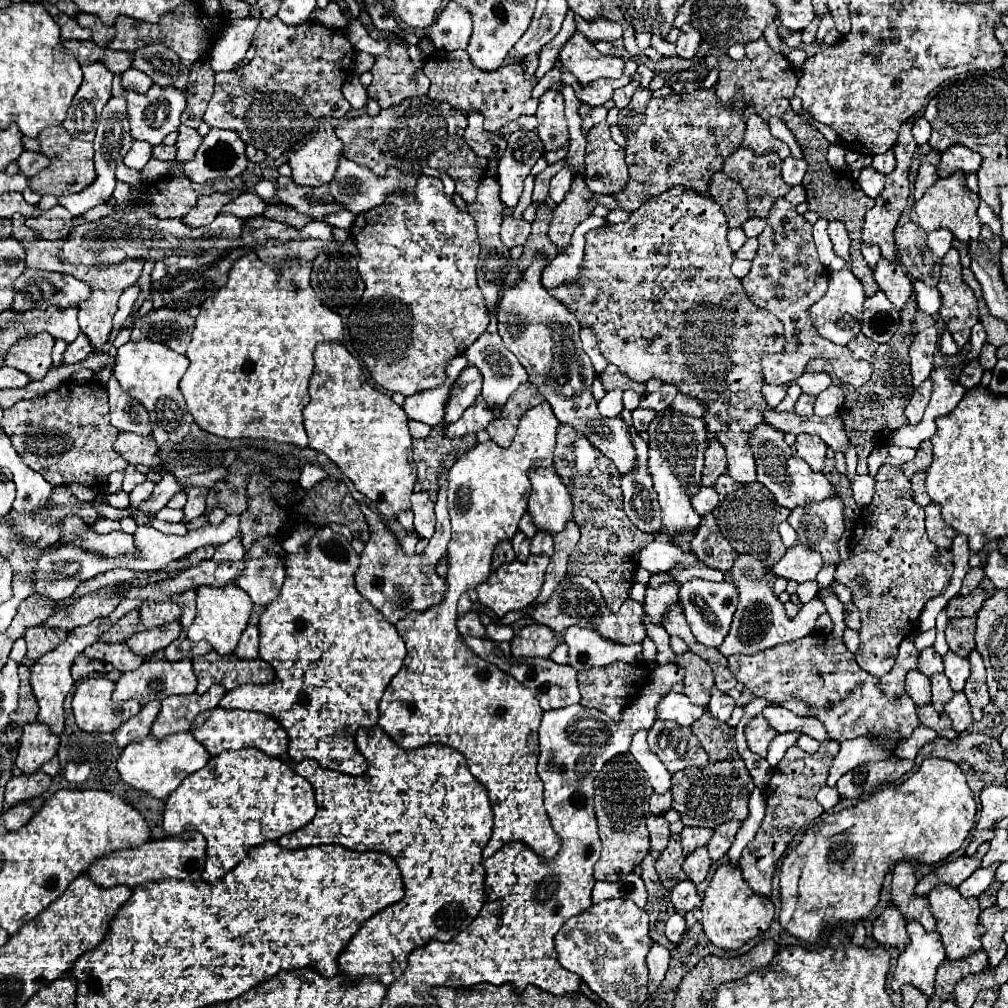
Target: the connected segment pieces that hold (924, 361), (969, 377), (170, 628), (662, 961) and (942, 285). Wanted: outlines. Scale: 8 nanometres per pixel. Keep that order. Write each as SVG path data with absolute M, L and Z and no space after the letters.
M927 327L919 331L911 343L911 375L913 375L913 385L919 387L931 373L933 369L933 359L939 343L939 331L935 327Z
M973 361L973 363L969 363L969 365L963 369L963 373L961 373L961 383L963 383L967 389L971 389L971 387L979 385L981 377L983 377L983 369L981 369L981 365L979 365L977 361Z
M173 621L167 623L163 627L157 629L149 629L143 633L135 633L133 637L129 637L125 643L129 645L129 649L141 657L149 657L157 651L163 651L171 641L175 641L181 635L181 621Z
M653 943L649 953L647 953L647 965L649 965L649 993L653 993L663 977L665 977L665 971L669 967L669 959L671 959L671 953L669 949L665 949L663 945L657 945Z
M951 249L943 257L943 269L937 289L943 295L939 313L947 323L947 329L953 335L955 343L959 347L965 347L971 337L971 327L979 321L979 311L973 291L965 287L965 281L961 277L961 261L957 249Z

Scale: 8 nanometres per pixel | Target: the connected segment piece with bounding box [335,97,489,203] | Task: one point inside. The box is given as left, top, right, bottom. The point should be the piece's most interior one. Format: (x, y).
(419, 133)

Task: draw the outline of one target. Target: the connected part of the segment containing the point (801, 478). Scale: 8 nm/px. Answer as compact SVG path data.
M767 423L757 425L751 431L747 443L749 443L749 447L753 447L753 455L755 455L755 461L757 461L759 483L763 483L775 495L775 501L781 507L793 509L793 507L799 507L801 503L821 501L829 495L835 495L833 485L827 481L827 477L823 473L811 471L811 467L803 459L797 459L797 457L791 455L791 447L785 443L783 433L777 431L775 427L771 427Z

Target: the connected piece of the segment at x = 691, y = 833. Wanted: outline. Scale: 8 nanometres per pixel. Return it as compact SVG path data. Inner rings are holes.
M683 827L681 831L681 845L685 855L689 855L691 851L695 851L701 845L707 845L707 841L711 839L713 831L711 829L703 829L703 827Z

